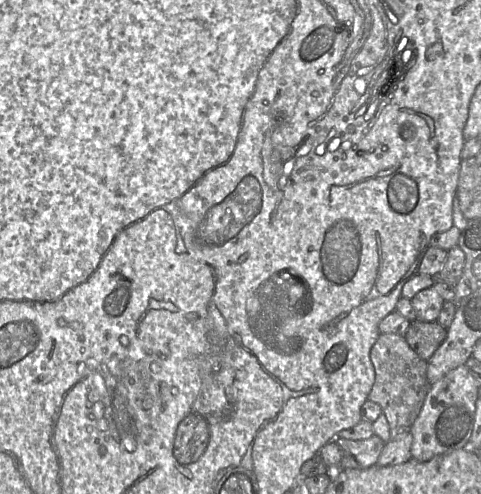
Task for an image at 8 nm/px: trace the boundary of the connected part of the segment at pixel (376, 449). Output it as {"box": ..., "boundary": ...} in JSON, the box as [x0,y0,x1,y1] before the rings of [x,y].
{"box":[337,435,385,469],"boundary":[[[372,435],[364,440],[349,440],[337,437],[337,444],[344,450],[344,457],[340,463],[339,469],[366,469],[374,466],[385,442],[377,435]]]}

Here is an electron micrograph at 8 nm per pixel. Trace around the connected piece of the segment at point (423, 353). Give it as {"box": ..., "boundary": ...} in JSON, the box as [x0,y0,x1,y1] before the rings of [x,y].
{"box":[404,319,447,361],"boundary":[[[418,319],[410,322],[404,336],[409,346],[421,357],[428,361],[447,335],[447,329],[437,321],[424,322]]]}

